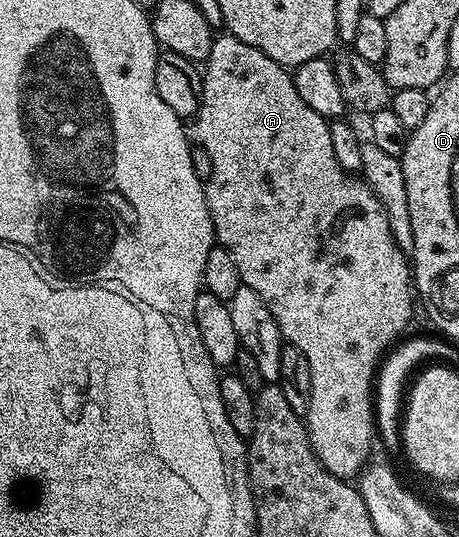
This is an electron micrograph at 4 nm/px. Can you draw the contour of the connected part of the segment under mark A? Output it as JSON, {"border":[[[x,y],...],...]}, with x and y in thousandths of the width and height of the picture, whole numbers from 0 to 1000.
{"border":[[[503,65],[473,67],[462,78],[449,119],[442,123],[444,160],[440,162],[440,192],[436,205],[427,209],[423,231],[436,246],[436,270],[444,276],[444,285],[453,291],[453,307],[462,313],[462,324],[449,330],[449,350],[444,361],[453,372],[453,391],[458,393],[458,408],[462,421],[471,432],[471,449],[477,462],[488,464],[501,475],[501,482],[510,482],[510,497],[519,497],[519,512],[523,527],[536,534],[545,534],[545,542],[562,542],[562,549],[571,557],[571,564],[580,564],[580,572],[588,572],[588,587],[597,587],[597,601],[606,601],[610,622],[617,624],[621,637],[641,646],[649,646],[649,654],[658,654],[658,661],[667,661],[667,676],[675,676],[675,743],[671,745],[671,767],[667,771],[667,790],[671,793],[671,827],[678,829],[684,847],[702,862],[702,870],[710,870],[710,877],[719,877],[719,885],[730,888],[747,888],[752,892],[782,890],[789,875],[804,864],[802,849],[810,844],[810,814],[815,821],[815,711],[824,700],[824,689],[841,663],[841,659],[882,626],[880,611],[889,605],[889,596],[898,590],[898,561],[902,568],[902,518],[893,499],[891,480],[874,469],[867,453],[858,453],[858,438],[850,438],[850,415],[837,399],[832,378],[824,378],[824,371],[815,363],[815,356],[782,328],[758,322],[745,311],[736,311],[736,294],[728,291],[728,279],[719,268],[719,244],[715,242],[715,225],[693,214],[693,207],[684,207],[684,199],[675,199],[658,186],[658,177],[649,177],[649,162],[641,162],[636,153],[636,136],[625,127],[606,117],[597,117],[597,110],[588,110],[580,102],[571,102],[571,95],[562,95],[562,88],[545,88],[545,80],[527,80],[527,73]]]}

